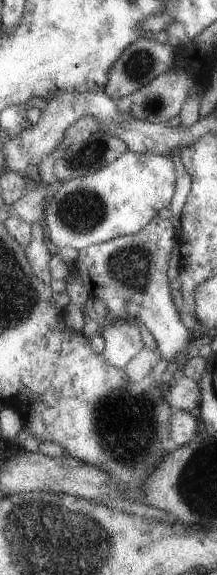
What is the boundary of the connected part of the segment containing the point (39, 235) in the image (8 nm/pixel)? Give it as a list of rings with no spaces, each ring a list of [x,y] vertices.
[[[44,220],[32,224],[34,238],[32,238],[32,244],[26,250],[28,260],[31,262],[33,274],[36,278],[40,278],[46,286],[50,286],[53,276],[51,275],[49,264],[55,251],[48,241],[44,225]]]

